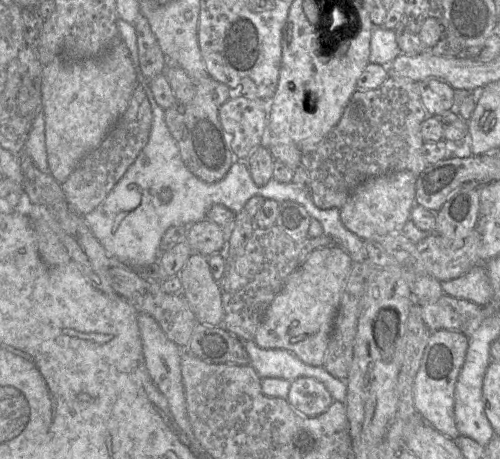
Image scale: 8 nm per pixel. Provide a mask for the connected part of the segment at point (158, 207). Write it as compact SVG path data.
M118 18L117 29L129 49L137 83L149 100L152 123L148 142L134 163L105 200L83 216L93 235L111 257L129 266L150 265L158 261L162 253L162 236L170 227L190 226L202 221L206 219L209 208L216 204L225 206L235 214L240 213L251 197L260 195L278 203L290 200L301 204L321 224L323 235L331 237L335 245L345 250L353 262L367 259L364 240L345 228L339 209L319 209L313 203L311 193L304 192L292 182L280 183L272 178L266 185L257 186L251 177L247 161L244 160L235 160L224 178L215 183L206 183L193 175L181 159L177 143L166 125L164 110L156 103L149 87L150 81L142 74L134 26Z

